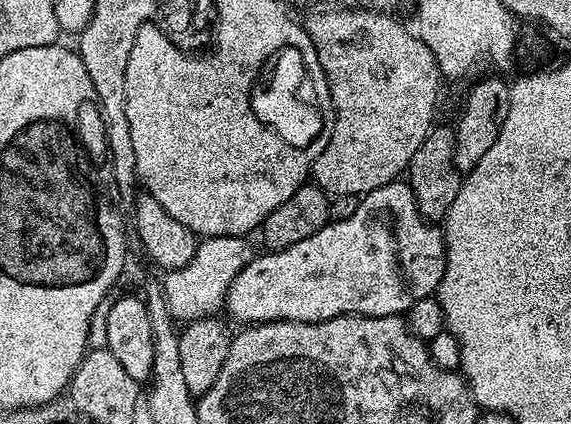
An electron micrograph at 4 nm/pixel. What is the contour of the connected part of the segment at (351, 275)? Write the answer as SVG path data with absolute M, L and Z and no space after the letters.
M395 180L361 195L356 212L348 220L327 222L320 232L292 244L292 248L262 252L231 282L224 305L238 324L259 322L323 322L345 314L402 316L420 300L437 291L446 267L443 231L422 217L416 208L409 181Z

